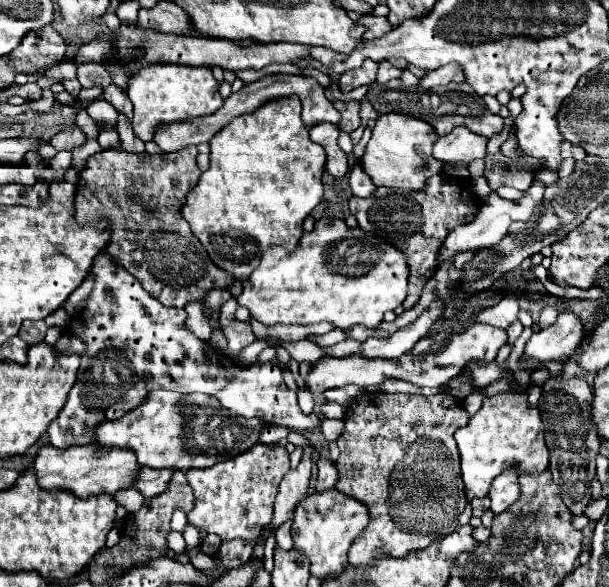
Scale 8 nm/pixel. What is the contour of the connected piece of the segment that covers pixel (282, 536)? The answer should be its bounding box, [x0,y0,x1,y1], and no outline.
[275,521,293,549]

